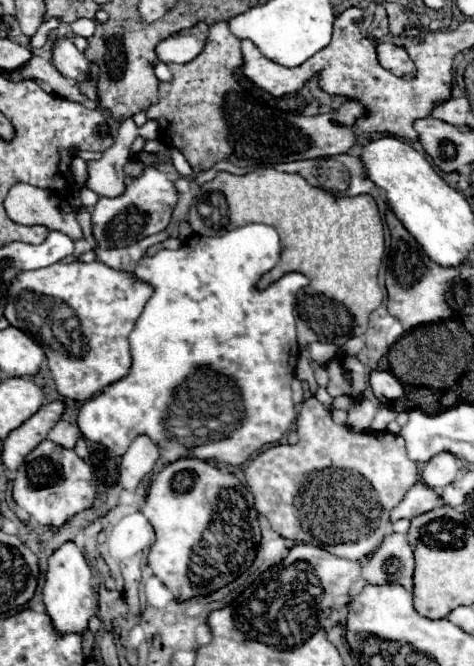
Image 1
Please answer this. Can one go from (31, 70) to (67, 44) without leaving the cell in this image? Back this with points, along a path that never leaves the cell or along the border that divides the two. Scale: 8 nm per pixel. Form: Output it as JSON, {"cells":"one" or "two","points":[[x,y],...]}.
{"cells":"two","points":[[52,61],[53,65],[59,70],[59,73],[62,73],[67,79],[72,79],[74,82],[78,82]]}

